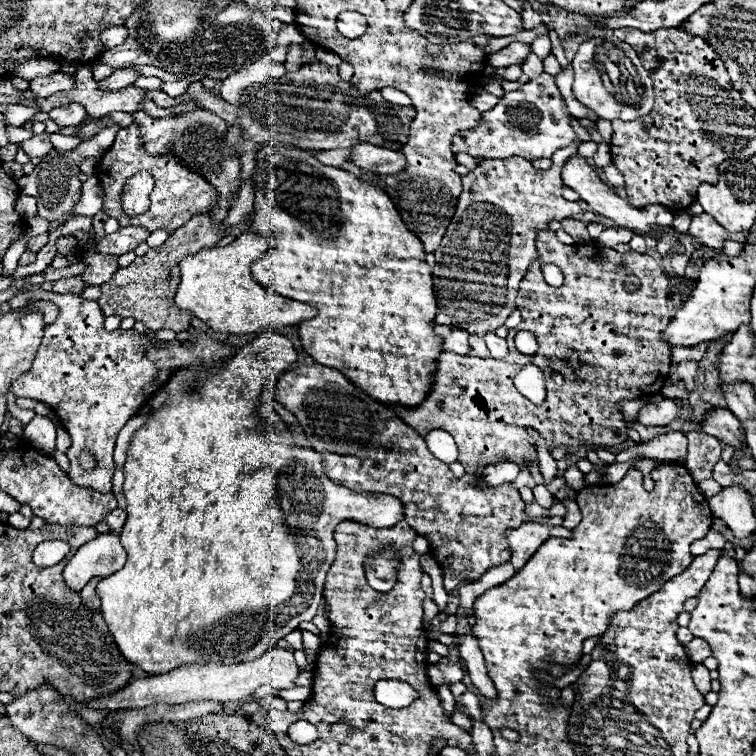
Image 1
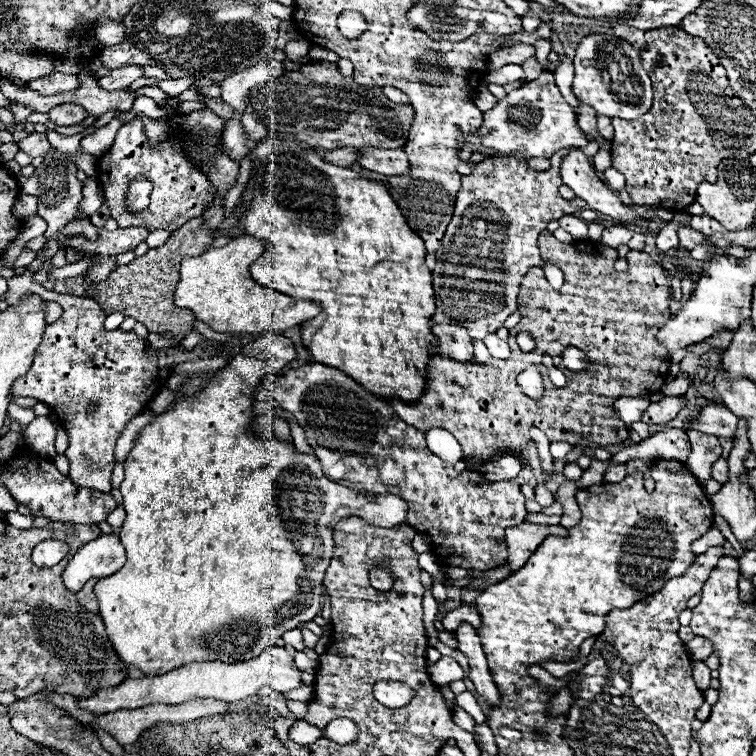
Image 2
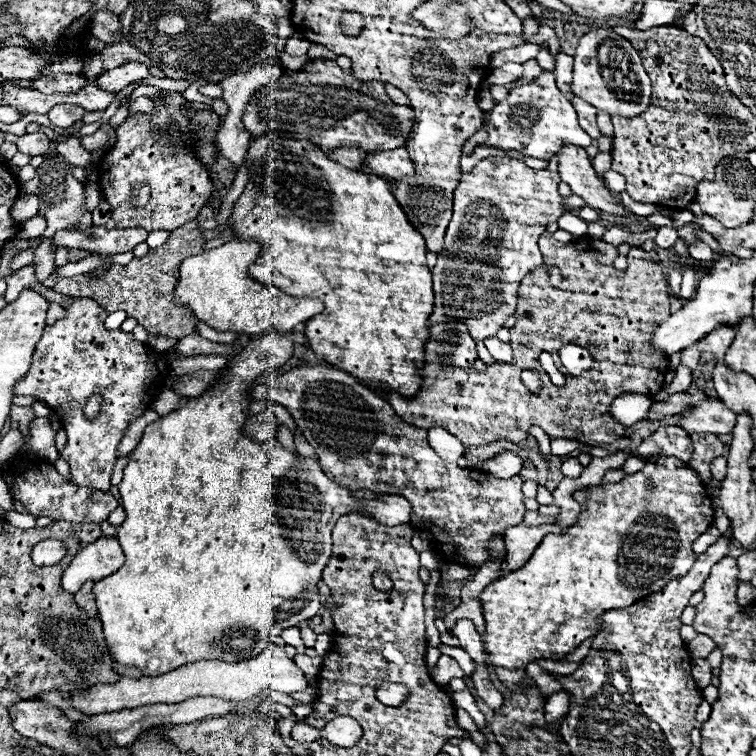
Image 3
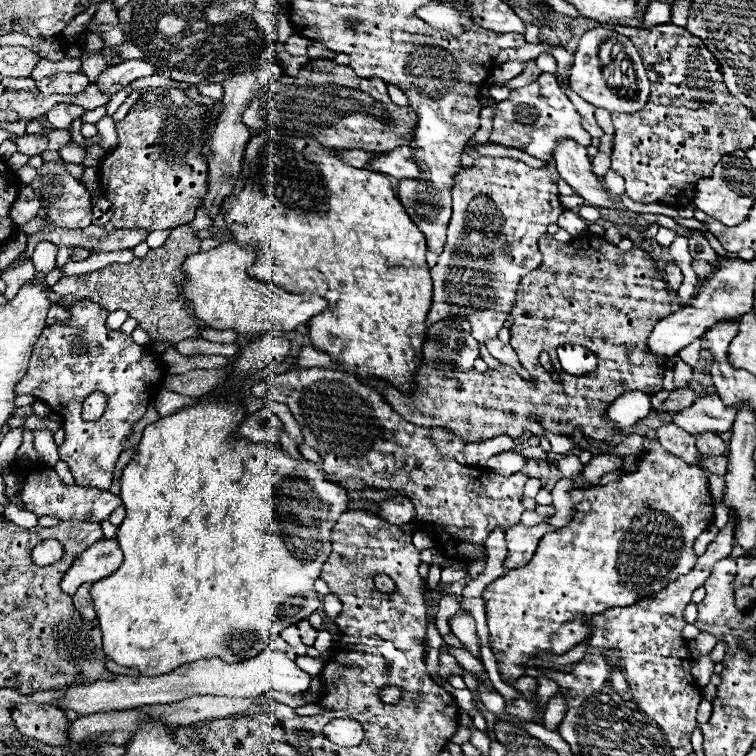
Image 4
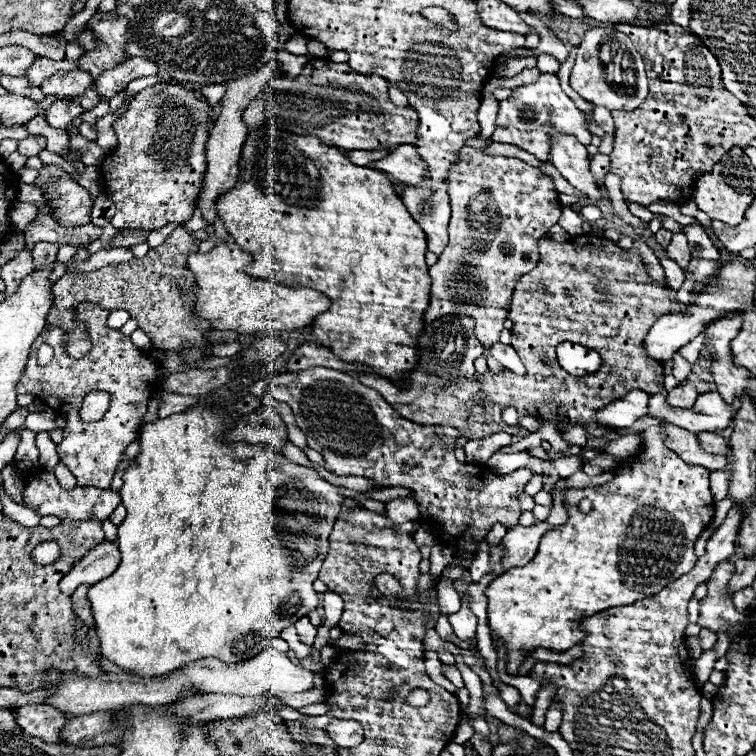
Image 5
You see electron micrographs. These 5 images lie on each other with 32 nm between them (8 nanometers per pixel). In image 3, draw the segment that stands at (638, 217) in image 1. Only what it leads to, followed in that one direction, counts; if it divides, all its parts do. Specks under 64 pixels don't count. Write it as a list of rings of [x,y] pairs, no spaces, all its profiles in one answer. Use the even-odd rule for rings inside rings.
[[[564,146],[558,152],[558,170],[562,176],[562,182],[566,182],[572,192],[586,200],[588,208],[622,216],[626,218],[630,214],[628,208],[620,204],[620,198],[614,196],[598,178],[598,174],[592,168],[590,158],[586,156],[584,148],[578,146]]]

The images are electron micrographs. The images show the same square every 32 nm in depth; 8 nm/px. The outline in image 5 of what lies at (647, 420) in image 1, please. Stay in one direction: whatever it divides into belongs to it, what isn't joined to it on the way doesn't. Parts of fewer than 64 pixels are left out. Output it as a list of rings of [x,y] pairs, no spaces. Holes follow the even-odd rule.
[[[686,382],[686,384],[670,390],[666,402],[668,402],[668,406],[674,406],[674,408],[692,408],[696,398],[698,398],[698,392],[694,390],[692,382]]]

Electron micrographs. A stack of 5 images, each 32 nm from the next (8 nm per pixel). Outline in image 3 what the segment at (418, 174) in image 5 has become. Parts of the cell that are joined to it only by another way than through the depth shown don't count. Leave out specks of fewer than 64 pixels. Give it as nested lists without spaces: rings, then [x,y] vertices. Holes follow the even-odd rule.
[[[396,148],[390,152],[382,150],[372,150],[366,152],[368,156],[364,158],[364,166],[368,166],[372,172],[396,178],[396,176],[414,176],[414,164],[406,152],[406,148]]]

